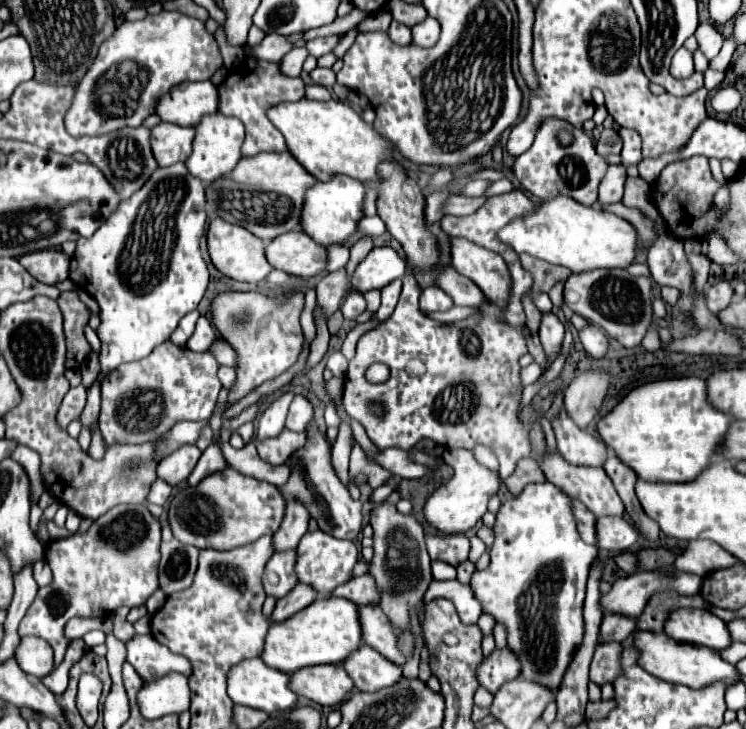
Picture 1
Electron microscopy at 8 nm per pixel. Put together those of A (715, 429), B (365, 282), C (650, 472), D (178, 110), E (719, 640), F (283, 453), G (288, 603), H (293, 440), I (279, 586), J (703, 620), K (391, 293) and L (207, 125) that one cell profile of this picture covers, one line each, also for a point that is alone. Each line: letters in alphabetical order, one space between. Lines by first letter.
A C
B
D
E J
F H
G
I
K
L

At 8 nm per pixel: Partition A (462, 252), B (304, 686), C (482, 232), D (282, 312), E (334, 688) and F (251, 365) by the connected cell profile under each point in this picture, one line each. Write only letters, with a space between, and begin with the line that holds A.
A
B E
C
D F

